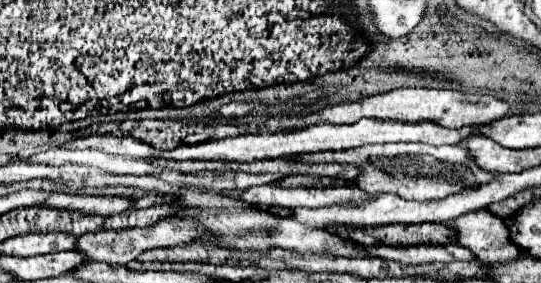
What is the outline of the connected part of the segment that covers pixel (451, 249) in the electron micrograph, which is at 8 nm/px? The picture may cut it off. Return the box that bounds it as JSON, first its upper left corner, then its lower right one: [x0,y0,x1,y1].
[366,243,474,265]

